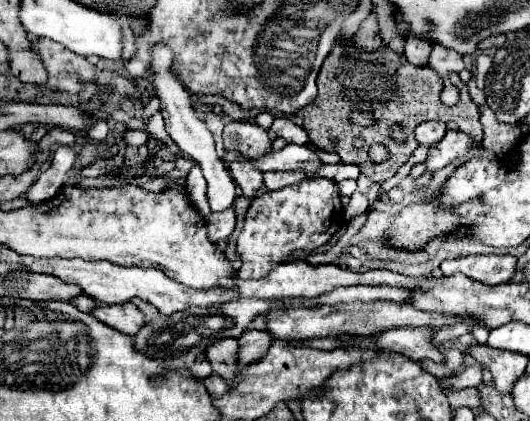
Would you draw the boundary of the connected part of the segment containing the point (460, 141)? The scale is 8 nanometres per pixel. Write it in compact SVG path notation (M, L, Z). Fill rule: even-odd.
M447 131L447 135L439 143L431 145L425 165L429 171L437 171L449 165L455 157L467 153L471 147L473 147L473 139L469 135L465 135L463 131Z

